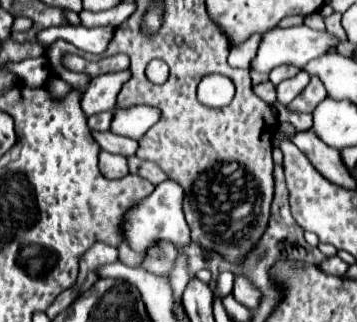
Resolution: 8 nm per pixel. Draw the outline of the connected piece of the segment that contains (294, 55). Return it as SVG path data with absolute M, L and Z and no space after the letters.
M307 25L301 27L273 27L267 33L263 33L263 39L259 43L259 51L255 55L255 61L251 61L251 69L257 73L269 73L271 69L279 67L279 65L295 65L295 67L305 67L311 59L317 59L321 55L327 53L329 47L337 45L339 41L325 33L325 31L313 31Z

